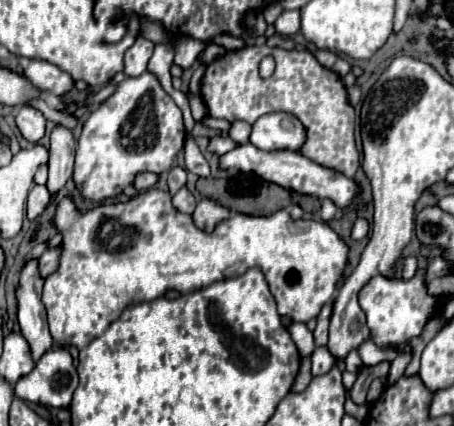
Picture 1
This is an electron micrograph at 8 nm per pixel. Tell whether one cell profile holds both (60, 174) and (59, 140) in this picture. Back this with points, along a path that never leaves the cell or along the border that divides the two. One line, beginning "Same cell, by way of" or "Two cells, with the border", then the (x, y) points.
Same cell, by way of (62, 168)

